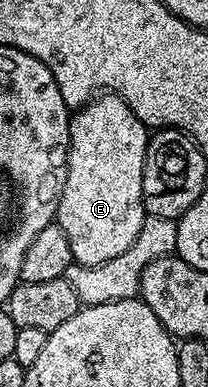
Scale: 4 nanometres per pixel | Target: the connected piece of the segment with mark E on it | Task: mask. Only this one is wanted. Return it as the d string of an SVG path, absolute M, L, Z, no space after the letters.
M108 91L94 96L84 107L76 110L76 112L70 116L69 170L67 171L67 183L63 187L61 201L57 204L55 223L59 227L63 227L63 235L71 247L71 255L76 264L98 265L99 263L107 263L107 259L115 259L115 255L123 255L123 251L127 251L127 247L131 247L131 243L135 243L135 239L139 235L139 231L143 227L143 223L147 216L145 204L143 203L143 163L145 162L145 156L147 155L149 135L150 130L135 115L135 111L131 111L131 107L127 107L127 103L124 99L118 97L115 93L110 93Z

